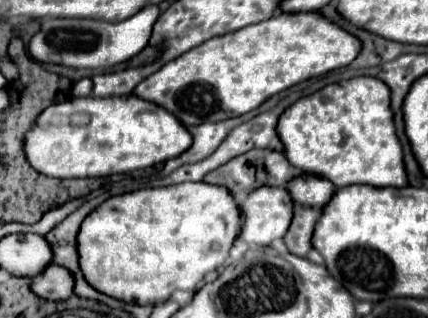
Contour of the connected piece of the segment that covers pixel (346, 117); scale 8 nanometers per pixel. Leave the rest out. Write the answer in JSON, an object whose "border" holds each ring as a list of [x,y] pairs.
{"border":[[[353,77],[349,81],[341,81],[335,85],[327,85],[325,89],[295,101],[291,107],[283,111],[277,123],[277,135],[285,147],[285,157],[293,167],[321,175],[337,187],[367,183],[375,187],[405,187],[407,175],[403,165],[403,149],[395,135],[393,113],[389,107],[389,87],[375,77]]]}

